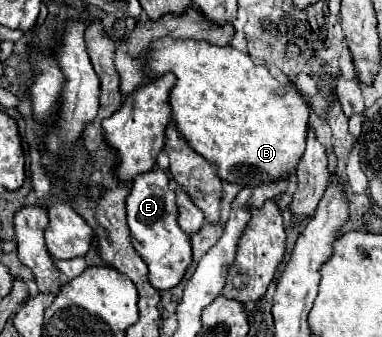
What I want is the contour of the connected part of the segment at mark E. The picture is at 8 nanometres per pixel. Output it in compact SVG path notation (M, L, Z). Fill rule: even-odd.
M153 168L133 178L131 192L127 196L127 224L131 228L133 246L149 266L149 282L157 290L169 290L181 282L185 270L193 260L189 234L195 234L203 226L203 212L193 204L189 194L185 194L185 190L181 190L179 186L175 188L177 194L175 200L169 182L171 178L165 170ZM177 214L179 214L179 226L183 230L177 226Z

